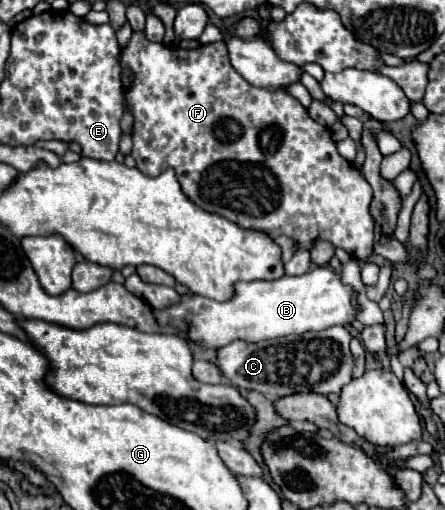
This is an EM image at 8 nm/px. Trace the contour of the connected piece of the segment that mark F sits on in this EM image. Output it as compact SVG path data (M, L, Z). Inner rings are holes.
M133 32L131 40L127 46L121 48L119 54L119 62L121 68L131 70L133 78L131 84L125 88L125 110L133 114L133 152L131 156L137 162L137 168L147 174L147 176L155 176L157 172L163 172L167 168L173 168L177 174L177 180L181 182L183 192L203 210L207 212L215 212L221 214L223 218L239 224L241 228L253 228L253 230L265 230L271 236L291 236L297 240L299 248L311 248L315 240L323 238L329 240L335 248L343 248L347 250L353 258L365 260L367 256L371 256L371 248L373 248L373 226L375 220L371 218L371 202L373 202L373 194L371 194L371 184L363 178L363 174L349 162L345 160L339 152L337 152L337 144L331 140L331 132L329 128L317 124L313 118L309 118L307 110L301 106L299 100L295 100L289 92L285 90L265 90L265 88L255 88L251 86L229 62L227 58L227 46L225 42L213 42L213 44L205 44L199 46L195 50L183 50L183 48L171 48L159 42L149 42L145 38L143 32Z

